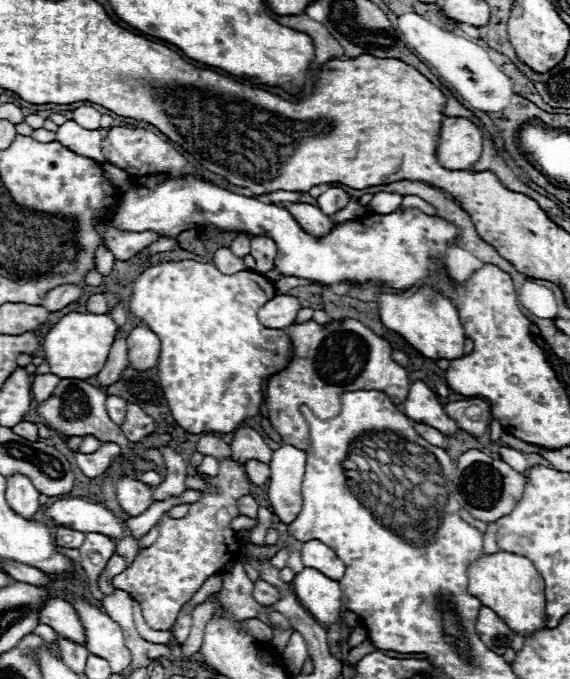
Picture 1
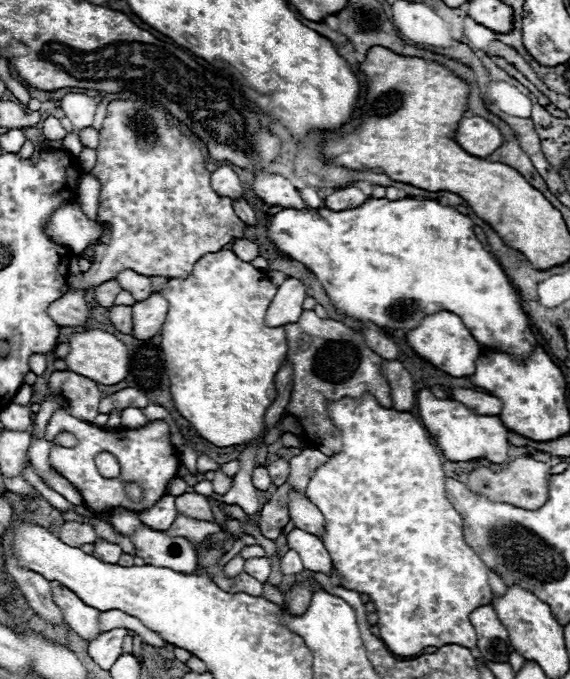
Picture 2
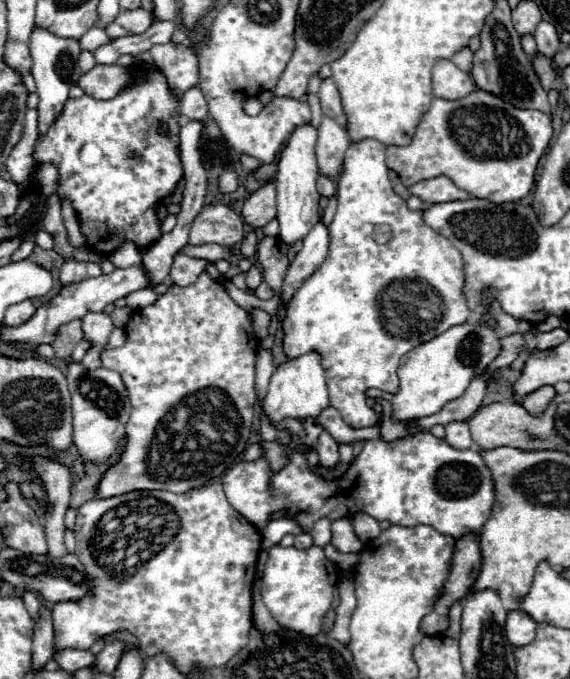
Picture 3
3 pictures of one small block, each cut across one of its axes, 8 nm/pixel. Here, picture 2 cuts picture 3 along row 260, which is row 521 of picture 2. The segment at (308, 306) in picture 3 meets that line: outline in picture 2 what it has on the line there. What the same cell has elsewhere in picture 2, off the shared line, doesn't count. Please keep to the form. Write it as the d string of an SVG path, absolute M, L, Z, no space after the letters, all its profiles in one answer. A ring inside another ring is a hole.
M372 394L328 402L332 424L342 434L342 450L318 466L308 482L306 496L324 514L322 542L346 590L368 594L376 606L378 630L386 648L400 656L418 656L428 646L458 644L474 648L478 638L468 616L492 602L488 566L464 540L460 514L446 498L442 462L428 430L408 412L382 408Z

